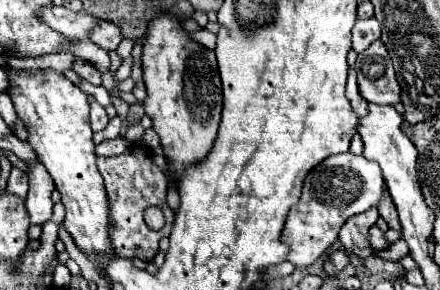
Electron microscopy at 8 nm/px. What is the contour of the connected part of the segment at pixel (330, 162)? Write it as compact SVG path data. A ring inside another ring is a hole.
M352 151L324 159L310 171L310 175L314 177L306 177L302 199L290 211L282 233L282 239L290 245L288 261L292 261L296 267L312 265L338 239L338 231L344 221L352 215L378 207L386 191L378 163L372 163L362 155L354 155Z

